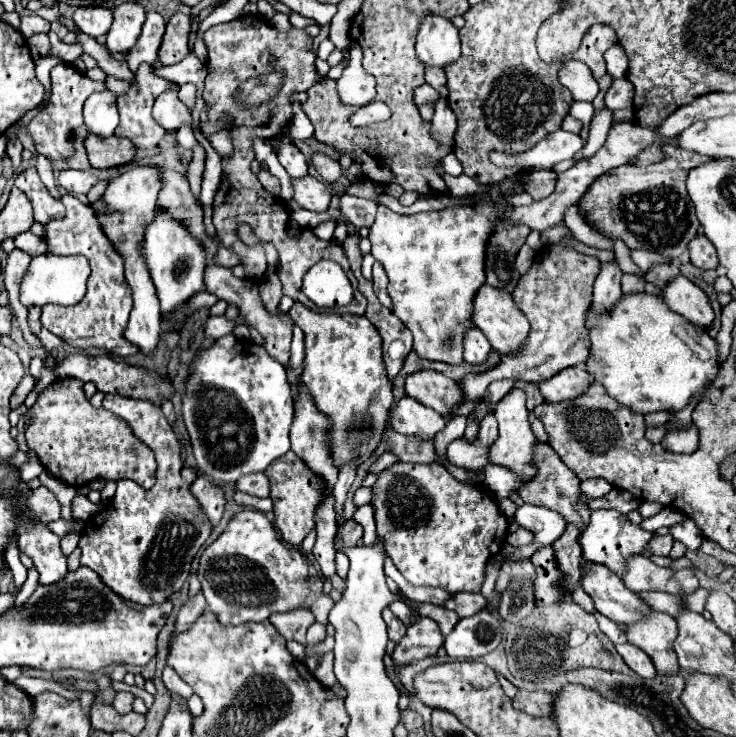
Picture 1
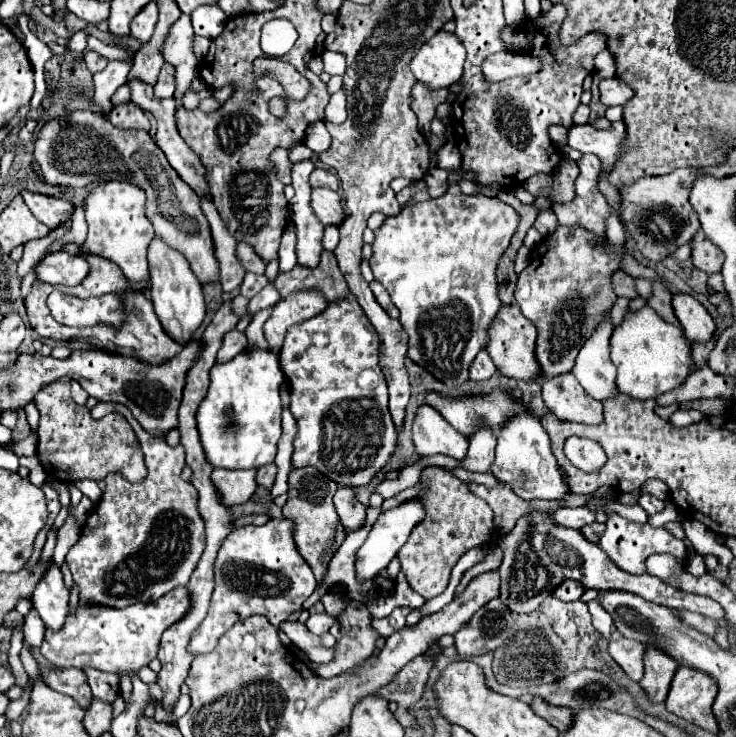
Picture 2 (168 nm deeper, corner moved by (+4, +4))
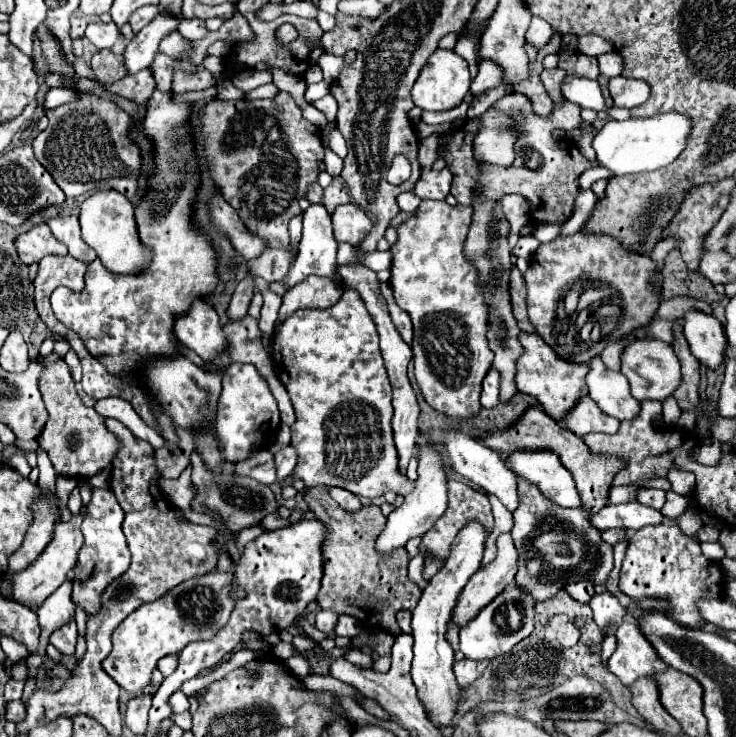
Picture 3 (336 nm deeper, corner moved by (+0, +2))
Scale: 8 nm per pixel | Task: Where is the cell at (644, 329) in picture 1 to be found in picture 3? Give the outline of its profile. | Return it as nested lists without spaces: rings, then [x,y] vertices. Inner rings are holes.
[[[634,340],[622,354],[622,372],[630,382],[636,400],[666,400],[680,386],[680,360],[670,344],[662,340]]]

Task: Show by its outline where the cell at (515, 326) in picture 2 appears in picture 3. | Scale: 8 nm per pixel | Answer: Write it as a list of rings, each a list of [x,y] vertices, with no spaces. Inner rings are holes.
[[[522,332],[520,342],[524,346],[524,354],[518,360],[518,372],[516,372],[518,390],[528,396],[534,396],[542,404],[544,412],[548,412],[550,418],[556,418],[556,422],[562,422],[568,408],[572,408],[576,400],[580,402],[580,398],[588,394],[588,386],[586,386],[588,364],[564,362],[558,354],[550,350],[550,346],[538,334]]]

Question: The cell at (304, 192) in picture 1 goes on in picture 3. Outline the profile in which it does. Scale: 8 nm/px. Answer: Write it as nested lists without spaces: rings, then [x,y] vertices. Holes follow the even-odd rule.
[[[356,204],[338,206],[336,212],[332,214],[332,224],[336,240],[354,246],[358,246],[368,236],[368,230],[372,230],[370,216]]]

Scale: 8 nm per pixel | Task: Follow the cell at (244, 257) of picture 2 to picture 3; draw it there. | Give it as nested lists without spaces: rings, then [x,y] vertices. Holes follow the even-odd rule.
[[[294,246],[268,248],[262,256],[248,260],[248,268],[254,276],[260,276],[270,284],[276,280],[284,280],[284,274],[288,274],[294,258],[296,258]]]

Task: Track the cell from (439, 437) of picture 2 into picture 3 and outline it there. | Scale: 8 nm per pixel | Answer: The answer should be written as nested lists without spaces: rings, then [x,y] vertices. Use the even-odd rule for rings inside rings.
[[[460,430],[446,432],[446,452],[448,452],[448,460],[450,460],[452,468],[454,468],[458,474],[462,474],[464,478],[468,478],[468,480],[474,482],[476,486],[480,486],[486,494],[494,494],[496,498],[500,498],[500,502],[502,502],[510,512],[516,510],[516,506],[520,504],[520,500],[518,500],[516,484],[514,484],[514,474],[512,474],[512,470],[506,468],[506,464],[504,464],[504,460],[500,458],[498,452],[490,450],[490,448],[484,446],[482,442],[472,440],[470,436],[466,436],[466,434],[460,432]]]

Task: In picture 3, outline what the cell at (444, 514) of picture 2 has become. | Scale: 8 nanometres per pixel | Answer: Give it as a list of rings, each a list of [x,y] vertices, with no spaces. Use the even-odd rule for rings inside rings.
[[[450,482],[450,484],[448,484],[448,494],[450,494],[448,510],[446,510],[444,516],[432,526],[432,532],[428,532],[428,534],[422,538],[420,550],[432,554],[432,558],[428,558],[428,560],[426,560],[426,566],[424,566],[424,576],[426,576],[426,580],[430,580],[430,578],[440,570],[440,566],[442,566],[444,560],[446,560],[446,554],[450,552],[452,540],[456,538],[456,534],[460,532],[460,528],[464,528],[470,520],[480,520],[480,522],[484,524],[486,532],[492,530],[492,510],[490,510],[490,502],[488,502],[488,496],[486,496],[482,490],[476,490],[476,488],[472,488],[470,484],[464,484],[464,482]]]

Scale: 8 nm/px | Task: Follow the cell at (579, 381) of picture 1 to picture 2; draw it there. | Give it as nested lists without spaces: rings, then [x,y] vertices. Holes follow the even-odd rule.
[[[572,372],[546,380],[542,384],[542,400],[560,420],[584,424],[602,422],[602,404],[584,392]]]

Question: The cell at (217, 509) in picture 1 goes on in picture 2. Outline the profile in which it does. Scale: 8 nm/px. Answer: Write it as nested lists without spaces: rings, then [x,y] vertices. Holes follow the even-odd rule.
[[[212,470],[212,484],[216,492],[220,492],[220,502],[224,506],[234,506],[248,502],[256,490],[254,480],[256,470]]]

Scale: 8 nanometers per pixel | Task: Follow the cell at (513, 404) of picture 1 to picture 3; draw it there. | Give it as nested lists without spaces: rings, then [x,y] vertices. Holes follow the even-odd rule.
[[[512,452],[506,466],[534,482],[540,492],[562,508],[580,508],[580,496],[572,474],[552,452]]]

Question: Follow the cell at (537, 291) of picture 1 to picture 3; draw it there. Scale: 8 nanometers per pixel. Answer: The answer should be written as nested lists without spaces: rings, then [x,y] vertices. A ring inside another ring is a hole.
[[[574,234],[574,236],[570,236],[570,238],[556,238],[556,240],[552,240],[552,242],[548,242],[548,244],[540,244],[540,246],[538,246],[538,250],[536,250],[536,254],[534,254],[534,258],[532,258],[528,270],[524,272],[524,280],[526,280],[526,288],[528,288],[528,316],[530,316],[530,322],[534,324],[536,332],[538,332],[538,336],[540,336],[560,358],[570,360],[570,362],[588,362],[590,358],[598,356],[610,342],[616,342],[616,340],[620,340],[620,338],[624,338],[624,336],[630,336],[634,330],[638,330],[638,328],[650,324],[650,320],[656,316],[656,310],[658,310],[658,306],[660,306],[660,288],[662,288],[662,280],[656,282],[654,278],[658,278],[658,270],[656,270],[656,262],[654,262],[650,256],[630,254],[630,252],[626,252],[616,240],[612,240],[612,238],[608,238],[608,236]],[[574,286],[582,286],[582,294],[586,294],[586,298],[582,298],[582,302],[580,302],[580,308],[582,308],[582,310],[578,308],[576,312],[566,314],[566,312],[564,312],[564,294],[566,294],[570,288],[574,288]]]

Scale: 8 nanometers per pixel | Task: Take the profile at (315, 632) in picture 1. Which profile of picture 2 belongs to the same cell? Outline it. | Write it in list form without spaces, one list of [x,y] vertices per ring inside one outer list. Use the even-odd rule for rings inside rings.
[[[310,614],[310,618],[306,620],[306,628],[316,636],[326,634],[332,624],[334,624],[334,618],[328,614]]]

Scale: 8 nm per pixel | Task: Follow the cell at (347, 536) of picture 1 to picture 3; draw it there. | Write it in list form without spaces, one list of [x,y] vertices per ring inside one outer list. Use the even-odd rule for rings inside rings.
[[[330,488],[328,494],[330,494],[344,510],[348,510],[348,512],[356,512],[356,510],[362,508],[358,496],[354,496],[352,492],[348,492],[348,490],[344,490],[344,488]]]

